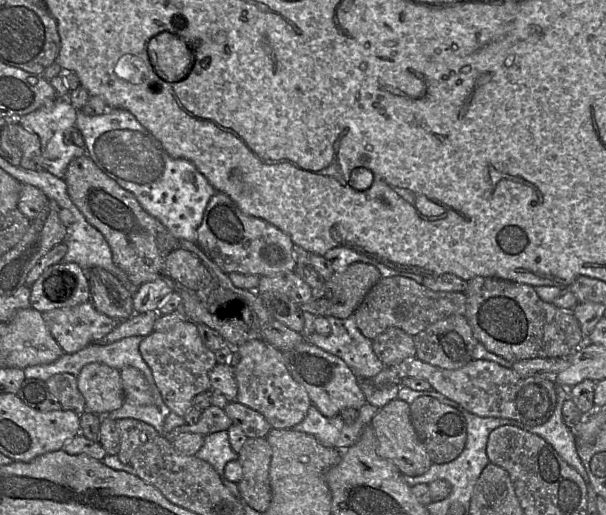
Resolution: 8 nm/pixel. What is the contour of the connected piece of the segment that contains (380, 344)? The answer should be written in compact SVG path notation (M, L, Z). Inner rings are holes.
M390 327L372 340L375 355L386 367L391 367L407 358L416 357L413 336L400 328Z

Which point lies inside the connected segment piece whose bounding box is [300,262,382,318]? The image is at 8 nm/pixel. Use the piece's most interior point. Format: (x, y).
(340, 295)

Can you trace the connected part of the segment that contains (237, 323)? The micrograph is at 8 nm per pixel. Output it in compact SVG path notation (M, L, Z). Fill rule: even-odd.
M84 154L73 159L67 166L64 180L71 200L86 220L103 234L111 248L113 262L127 274L134 286L158 279L169 279L174 284L174 291L182 298L181 309L191 321L214 329L233 348L260 338L262 328L272 317L259 294L234 286L228 274L223 272L196 242L174 237L158 219L144 210L134 194L107 176L89 155Z

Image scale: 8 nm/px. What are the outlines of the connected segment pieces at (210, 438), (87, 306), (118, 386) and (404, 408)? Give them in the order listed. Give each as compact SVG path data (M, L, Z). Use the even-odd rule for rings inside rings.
M226 430L205 436L203 446L195 454L196 457L208 462L218 475L224 472L229 461L237 459L237 455L230 445Z
M91 301L42 312L46 325L65 353L76 353L105 337L121 321L99 312Z
M106 364L85 365L77 376L77 384L86 408L93 413L109 413L124 403L120 371Z
M394 399L380 408L371 427L377 438L378 454L394 463L403 475L419 476L429 470L432 461L412 425L410 407L404 400Z

